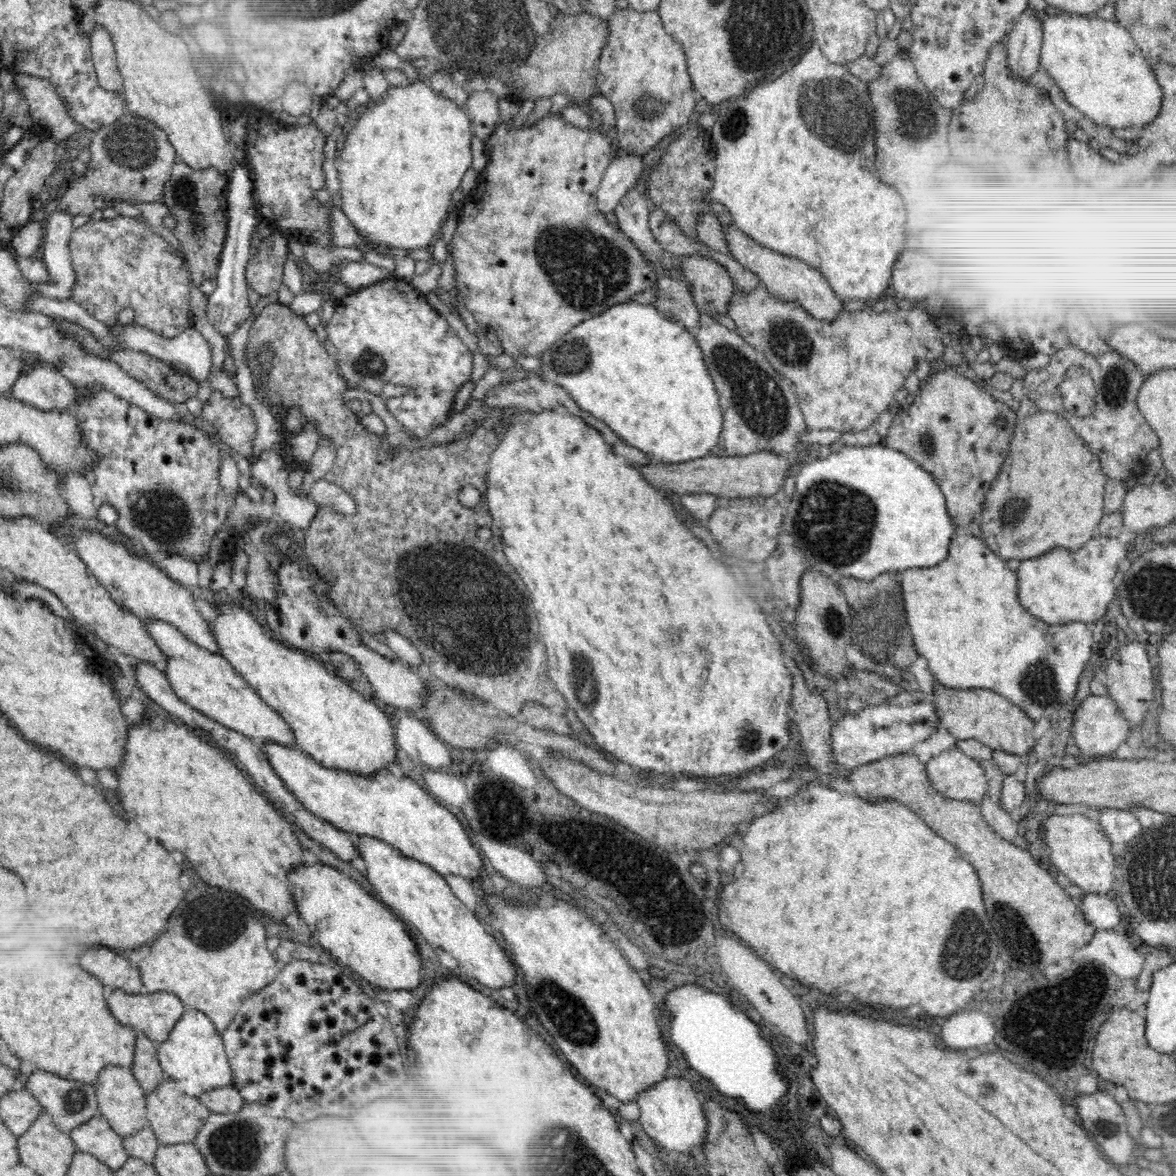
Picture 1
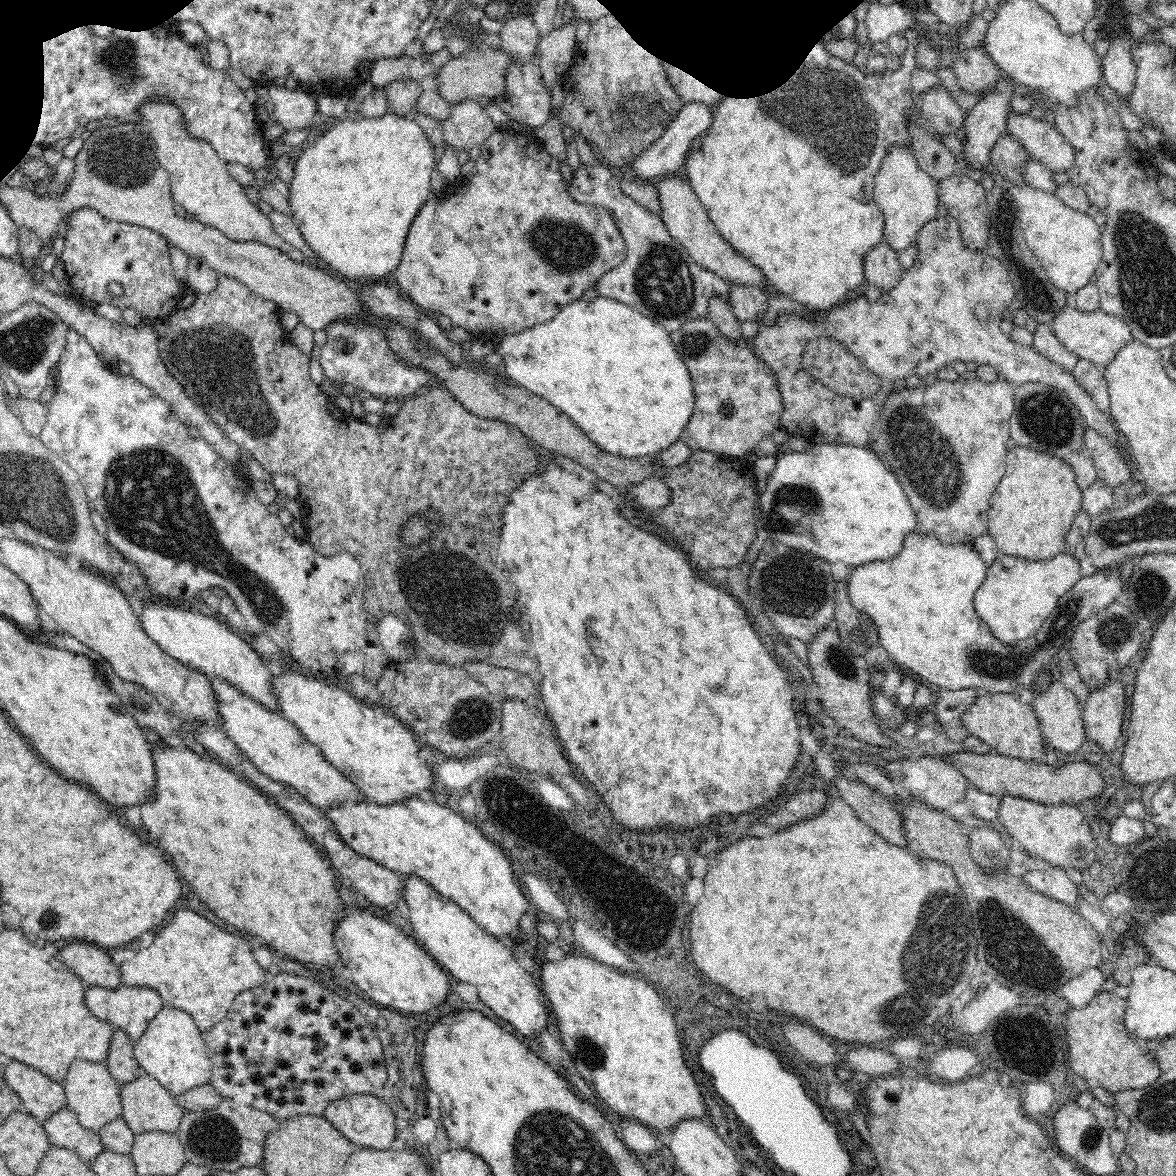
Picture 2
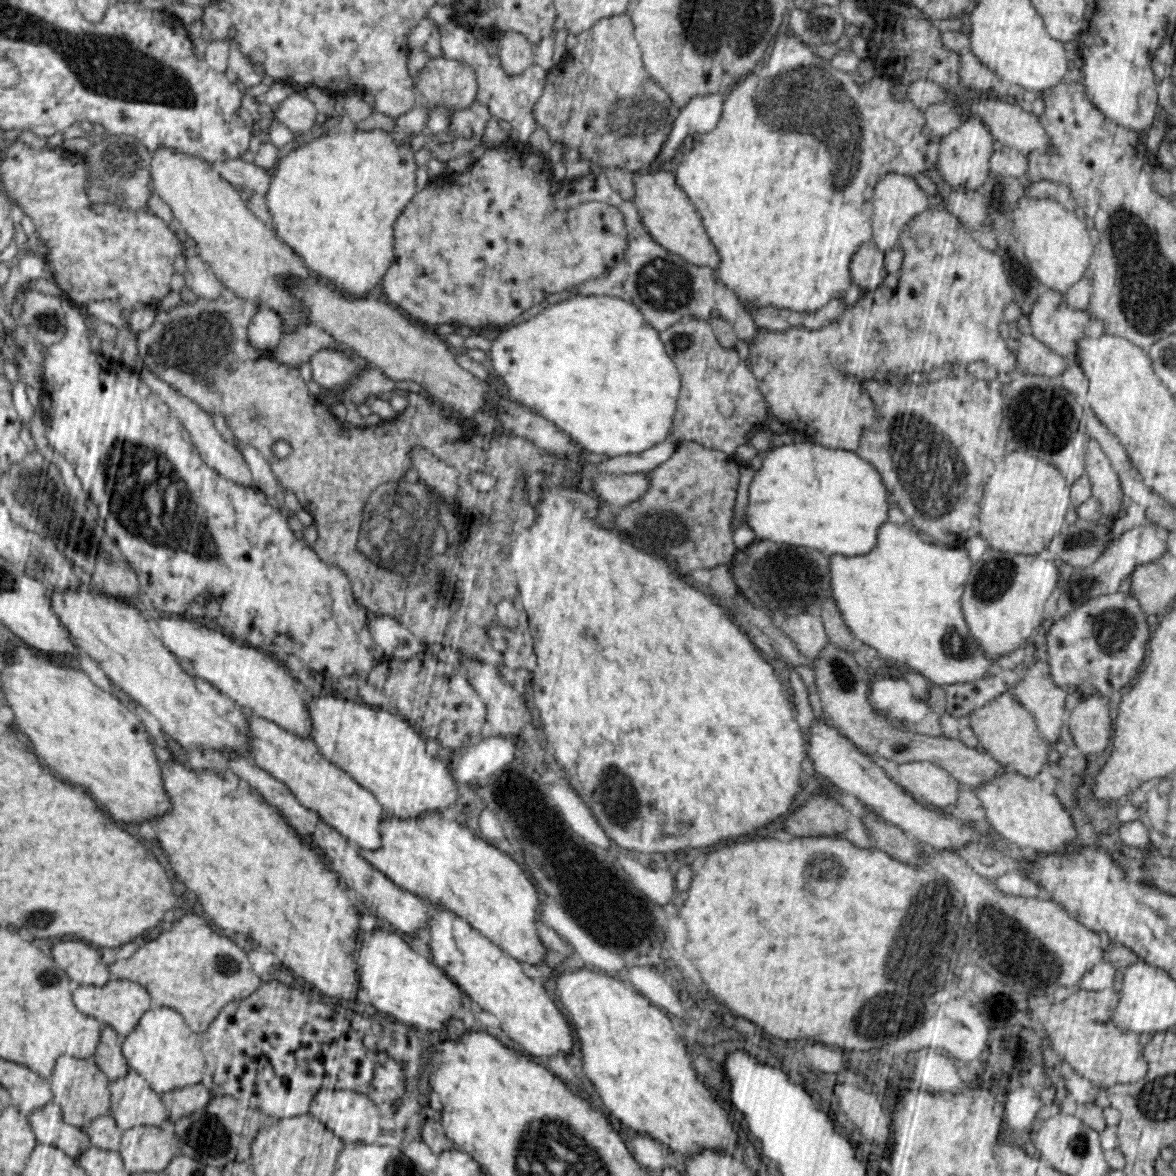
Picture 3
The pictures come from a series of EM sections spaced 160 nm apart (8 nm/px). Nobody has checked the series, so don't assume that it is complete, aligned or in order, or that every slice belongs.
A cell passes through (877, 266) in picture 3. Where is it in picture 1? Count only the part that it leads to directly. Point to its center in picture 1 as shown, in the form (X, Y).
(916, 277)

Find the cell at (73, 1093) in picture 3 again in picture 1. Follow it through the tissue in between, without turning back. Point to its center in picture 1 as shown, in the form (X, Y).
(121, 1101)

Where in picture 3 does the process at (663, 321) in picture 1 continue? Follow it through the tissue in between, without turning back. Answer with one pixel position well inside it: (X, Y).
(592, 364)

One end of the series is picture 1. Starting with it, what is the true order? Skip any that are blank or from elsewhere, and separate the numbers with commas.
1, 2, 3

